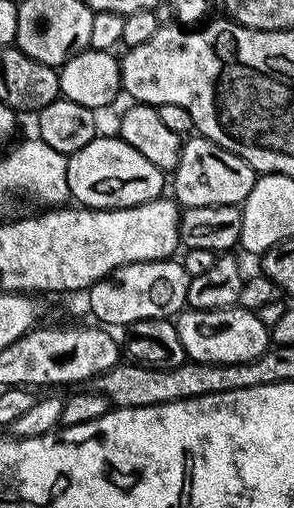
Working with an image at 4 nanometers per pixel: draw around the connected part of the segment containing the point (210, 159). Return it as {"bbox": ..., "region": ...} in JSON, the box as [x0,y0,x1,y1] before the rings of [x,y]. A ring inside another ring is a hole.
{"bbox":[173,137,257,208],"region":[[[202,137],[188,138],[181,149],[181,161],[173,172],[175,192],[173,198],[180,208],[200,207],[201,205],[242,204],[253,189],[257,173],[244,159],[237,157],[229,149]]]}

